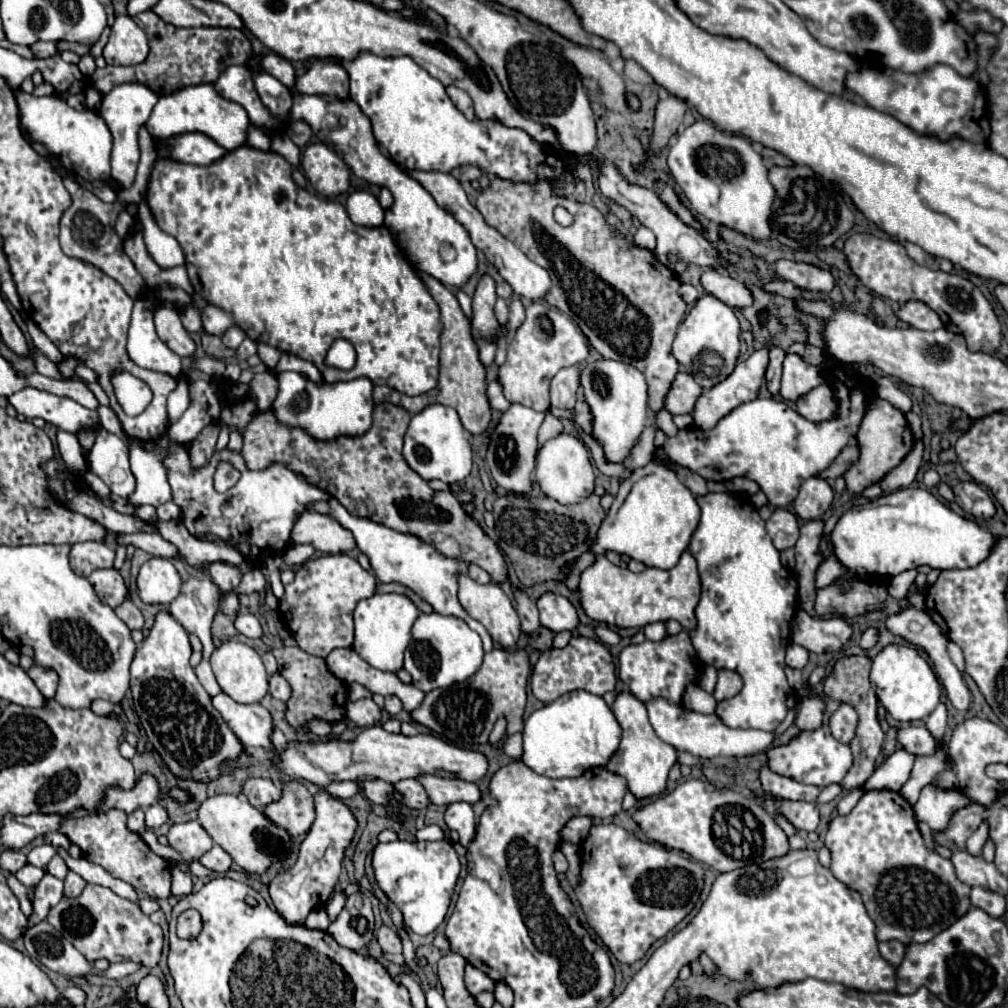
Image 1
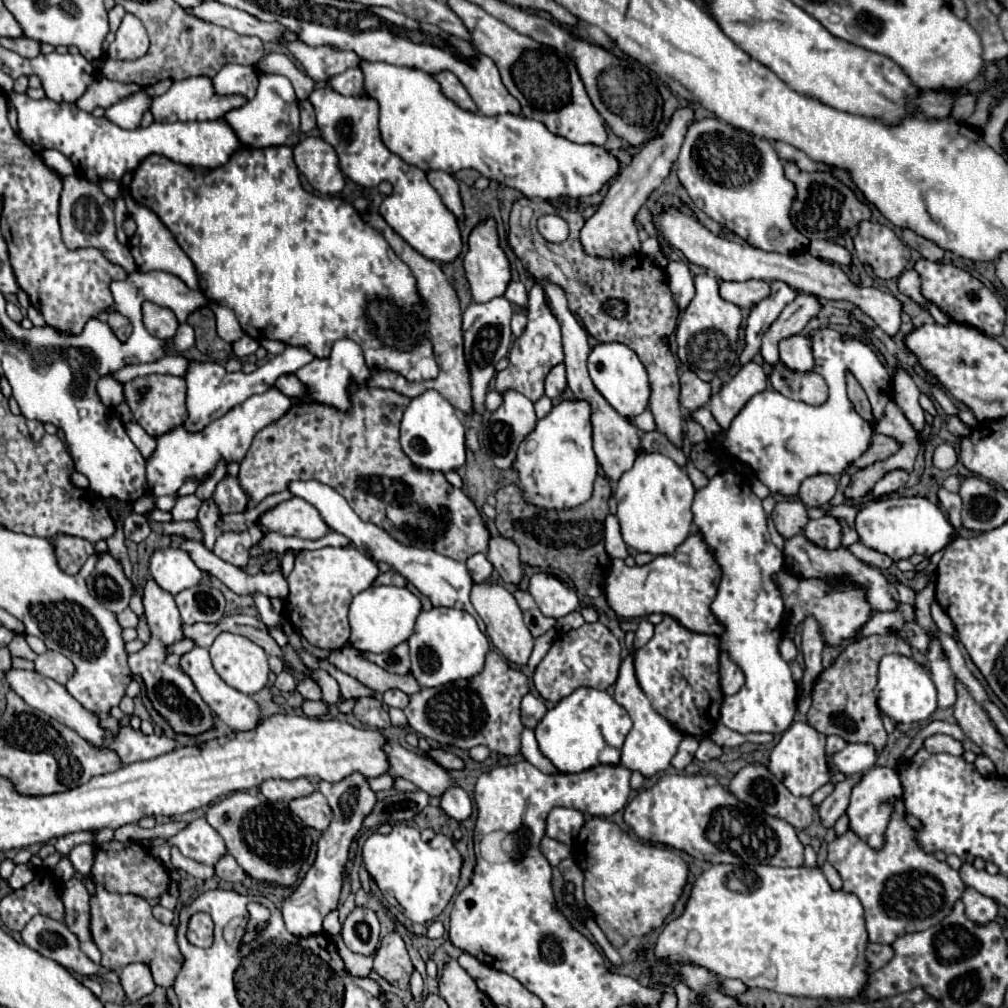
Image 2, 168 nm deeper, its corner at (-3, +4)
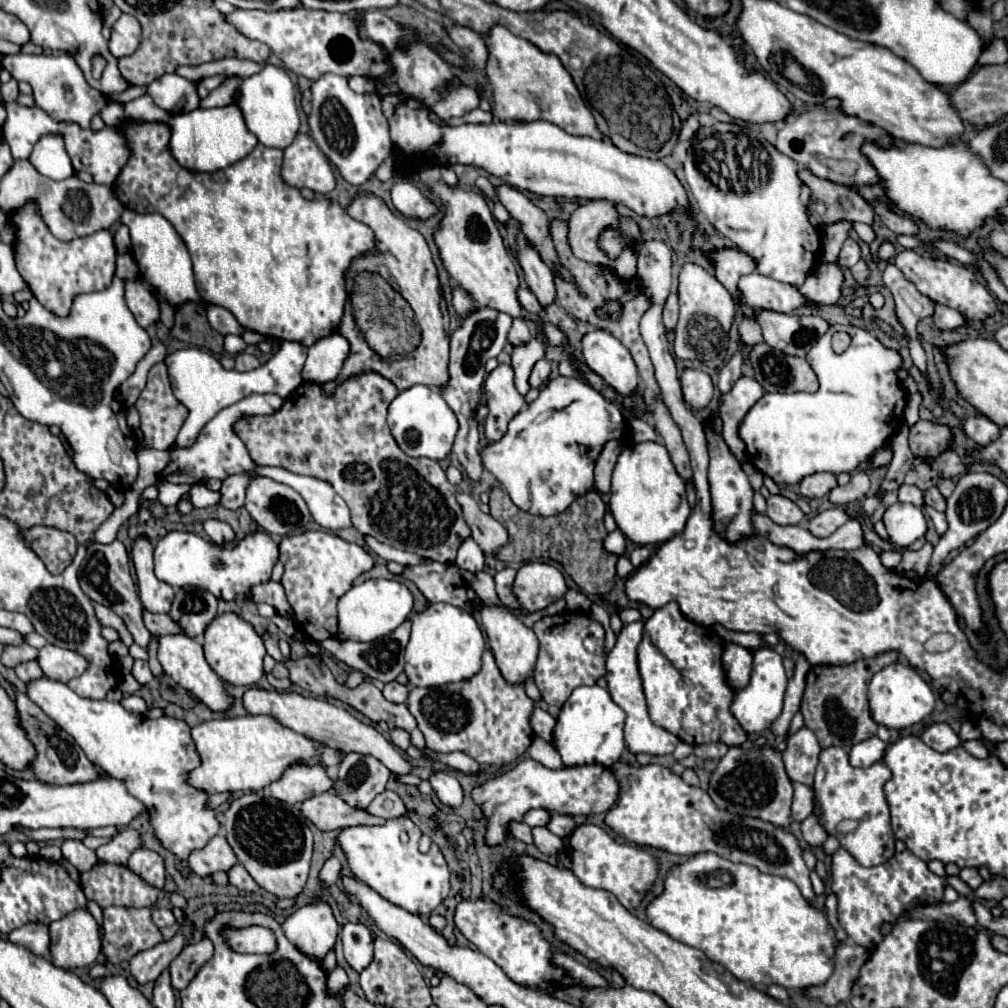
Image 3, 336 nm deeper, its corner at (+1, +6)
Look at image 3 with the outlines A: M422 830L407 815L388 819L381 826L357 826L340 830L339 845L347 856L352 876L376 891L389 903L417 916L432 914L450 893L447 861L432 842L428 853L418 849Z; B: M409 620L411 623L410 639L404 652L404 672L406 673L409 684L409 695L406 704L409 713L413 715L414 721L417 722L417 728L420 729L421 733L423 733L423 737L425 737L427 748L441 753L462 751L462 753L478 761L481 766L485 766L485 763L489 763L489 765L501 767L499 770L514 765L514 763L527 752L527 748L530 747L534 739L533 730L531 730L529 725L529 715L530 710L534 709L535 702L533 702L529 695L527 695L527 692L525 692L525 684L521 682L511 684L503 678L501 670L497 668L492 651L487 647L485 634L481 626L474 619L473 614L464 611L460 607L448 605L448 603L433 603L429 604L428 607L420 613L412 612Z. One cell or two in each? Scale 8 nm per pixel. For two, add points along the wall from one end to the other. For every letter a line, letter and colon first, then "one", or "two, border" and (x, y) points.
A: one
B: two, border (487, 649), (480, 655), (479, 670), (468, 678), (437, 686), (409, 685)

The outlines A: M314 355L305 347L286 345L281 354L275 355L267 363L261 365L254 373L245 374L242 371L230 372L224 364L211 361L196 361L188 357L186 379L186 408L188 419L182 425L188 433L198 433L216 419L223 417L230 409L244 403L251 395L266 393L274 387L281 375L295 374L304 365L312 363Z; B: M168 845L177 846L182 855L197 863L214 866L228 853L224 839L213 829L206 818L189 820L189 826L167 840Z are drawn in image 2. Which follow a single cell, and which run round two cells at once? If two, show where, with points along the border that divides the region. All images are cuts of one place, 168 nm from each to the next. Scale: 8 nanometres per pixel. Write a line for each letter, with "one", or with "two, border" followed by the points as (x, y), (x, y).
A: one
B: one

